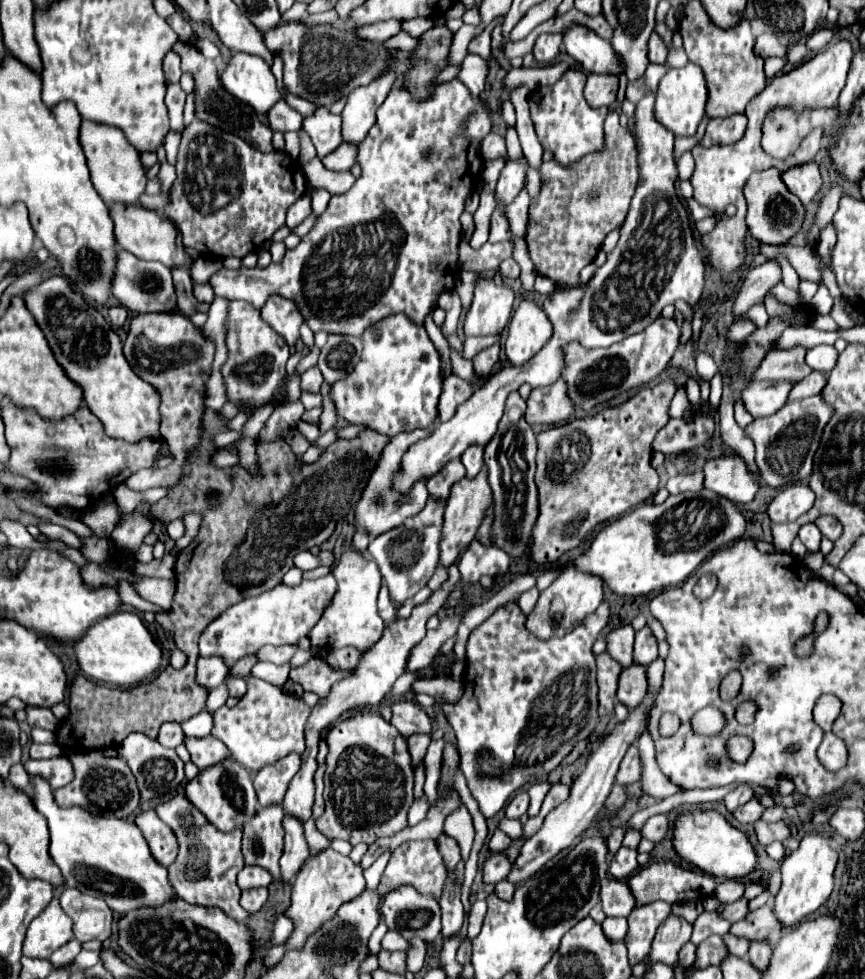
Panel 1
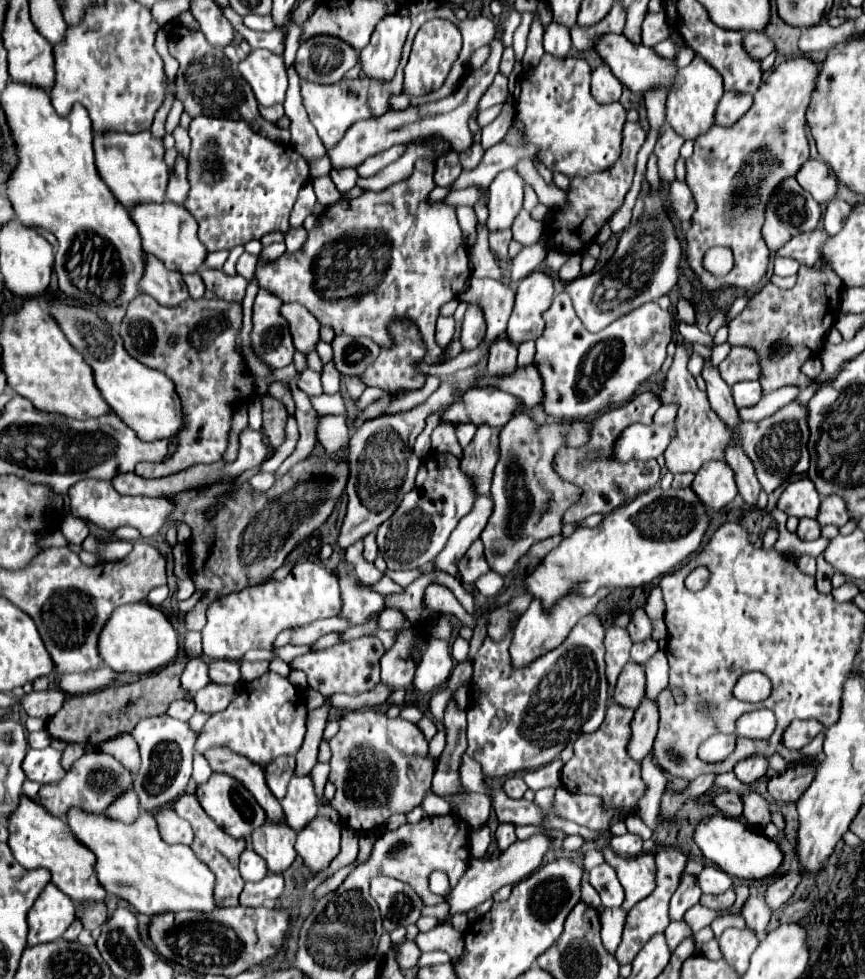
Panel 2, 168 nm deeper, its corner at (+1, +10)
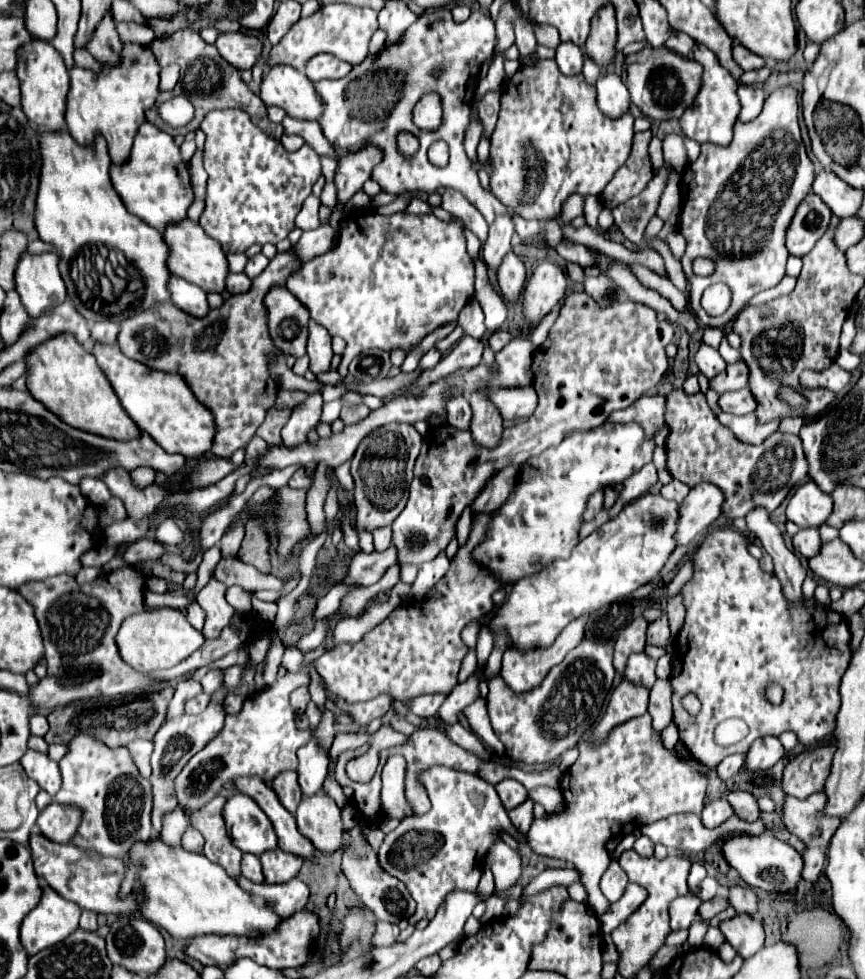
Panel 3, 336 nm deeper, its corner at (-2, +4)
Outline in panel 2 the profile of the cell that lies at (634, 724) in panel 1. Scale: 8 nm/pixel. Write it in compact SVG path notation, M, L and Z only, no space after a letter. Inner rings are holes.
M533 834L529 840L521 842L517 840L513 846L509 846L501 856L497 858L483 858L483 860L471 860L467 872L463 874L463 878L457 882L455 888L449 888L449 880L443 872L435 872L431 874L431 890L435 894L441 894L445 898L445 902L449 904L449 914L445 920L437 920L437 924L445 924L449 922L455 914L467 914L469 910L473 910L475 906L479 906L481 902L489 900L501 886L505 884L517 884L519 880L523 880L525 876L529 876L533 870L539 868L543 854L549 850L549 842L545 834Z

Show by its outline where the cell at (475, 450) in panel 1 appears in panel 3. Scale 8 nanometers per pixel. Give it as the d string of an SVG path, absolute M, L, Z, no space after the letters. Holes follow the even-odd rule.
M464 396L450 398L446 404L446 410L448 410L448 424L452 428L458 428L460 432L470 432L472 408Z

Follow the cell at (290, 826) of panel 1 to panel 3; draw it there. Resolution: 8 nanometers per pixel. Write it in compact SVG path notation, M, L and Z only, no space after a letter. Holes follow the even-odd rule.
M312 738L306 746L298 750L298 760L300 760L298 784L302 788L302 796L308 798L308 796L318 794L322 790L322 784L328 772L328 758L324 750Z

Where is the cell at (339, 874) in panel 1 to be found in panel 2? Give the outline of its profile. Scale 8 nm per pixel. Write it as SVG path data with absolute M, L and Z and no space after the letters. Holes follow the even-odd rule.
M315 816L299 830L295 850L313 874L327 868L329 862L339 854L341 830L343 826L333 822L329 816Z

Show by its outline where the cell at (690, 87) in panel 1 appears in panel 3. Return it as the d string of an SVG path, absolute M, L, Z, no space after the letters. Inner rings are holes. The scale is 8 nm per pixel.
M696 46L692 52L694 52L694 60L698 64L702 64L702 68L704 68L702 92L698 92L698 100L694 100L692 114L682 114L680 130L682 130L684 138L696 140L700 144L712 142L712 144L726 146L732 140L732 126L740 112L740 104L738 104L738 96L736 96L738 82L732 80L730 72L724 72L724 68L718 64L716 56L710 50L706 50L704 46Z

